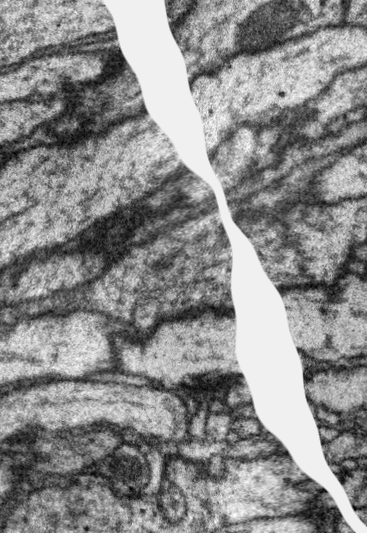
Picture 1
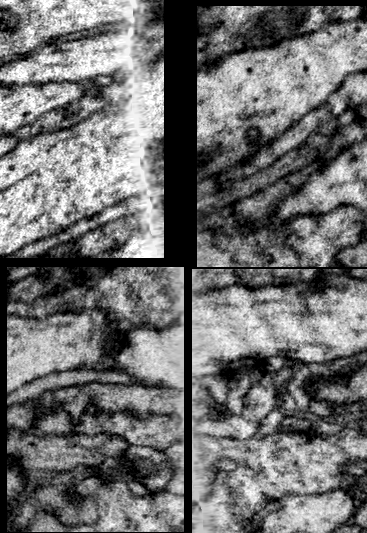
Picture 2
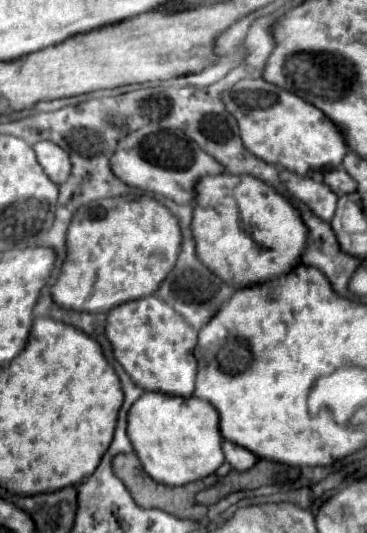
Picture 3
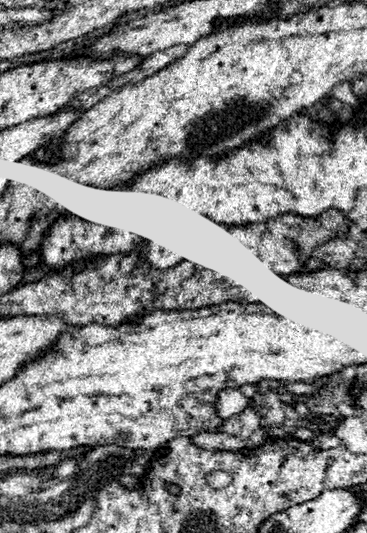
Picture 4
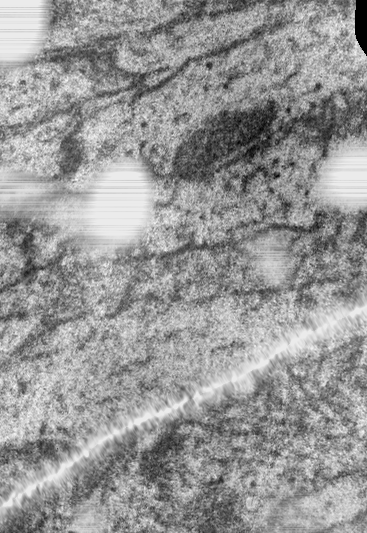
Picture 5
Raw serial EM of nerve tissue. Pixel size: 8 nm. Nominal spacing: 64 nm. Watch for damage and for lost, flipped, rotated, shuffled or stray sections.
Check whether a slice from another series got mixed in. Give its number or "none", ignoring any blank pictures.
3

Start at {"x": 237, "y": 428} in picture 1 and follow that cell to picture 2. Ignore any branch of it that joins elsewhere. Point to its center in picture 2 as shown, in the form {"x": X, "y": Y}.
{"x": 286, "y": 404}

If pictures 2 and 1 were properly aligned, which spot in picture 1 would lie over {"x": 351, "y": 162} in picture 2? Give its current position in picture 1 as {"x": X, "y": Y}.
{"x": 351, "y": 159}

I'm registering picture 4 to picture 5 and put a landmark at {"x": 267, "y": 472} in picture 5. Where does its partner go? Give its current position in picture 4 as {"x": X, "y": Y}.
{"x": 257, "y": 486}

